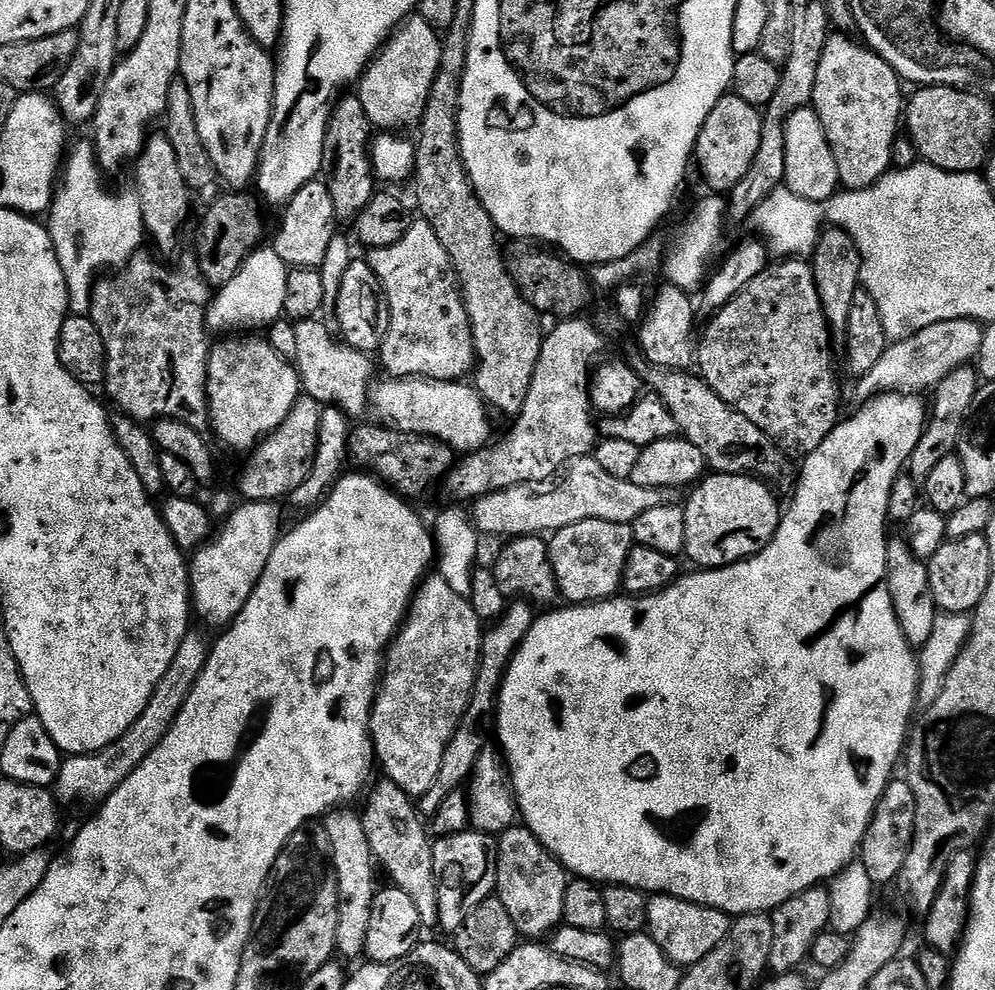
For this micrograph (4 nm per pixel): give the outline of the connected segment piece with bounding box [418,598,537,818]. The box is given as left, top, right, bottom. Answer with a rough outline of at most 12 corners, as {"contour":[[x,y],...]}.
{"contour":[[523,598],[484,632],[470,702],[419,797],[431,818],[494,736],[504,675],[537,613]]}

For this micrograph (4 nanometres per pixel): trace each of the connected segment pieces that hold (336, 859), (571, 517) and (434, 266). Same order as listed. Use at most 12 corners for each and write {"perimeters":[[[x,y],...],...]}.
{"perimeters":[[[359,811],[323,817],[338,882],[336,952],[364,956],[378,865]],[[589,454],[542,482],[475,501],[492,536],[590,518],[631,524],[665,489],[614,478]],[[413,219],[366,259],[392,378],[459,381],[476,362],[451,260]]]}

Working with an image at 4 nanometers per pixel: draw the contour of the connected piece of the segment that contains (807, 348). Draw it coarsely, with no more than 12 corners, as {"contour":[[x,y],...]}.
{"contour":[[811,263],[711,313],[700,379],[789,457],[836,429]]}

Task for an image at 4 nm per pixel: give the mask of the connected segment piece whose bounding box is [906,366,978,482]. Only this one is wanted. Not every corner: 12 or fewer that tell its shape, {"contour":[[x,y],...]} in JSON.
{"contour":[[975,367],[931,393],[924,433],[906,468],[913,480],[953,455],[978,387]]}

